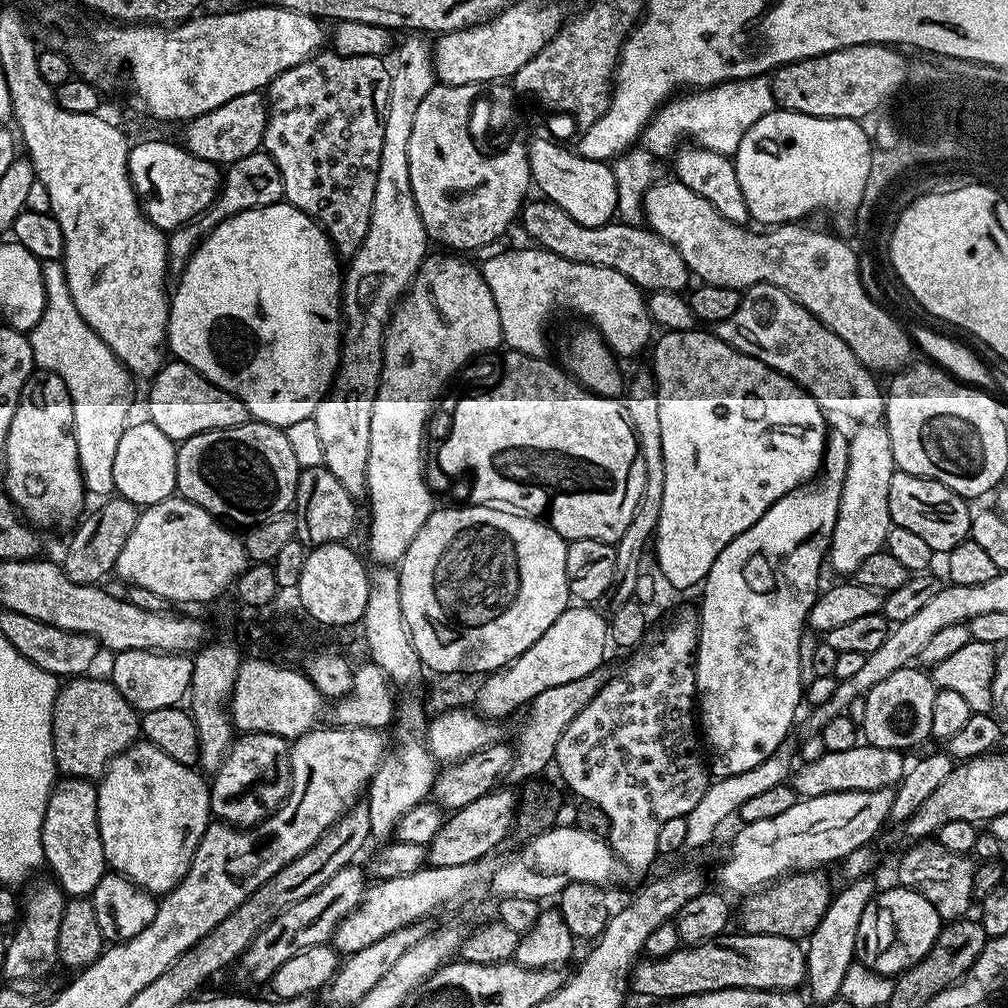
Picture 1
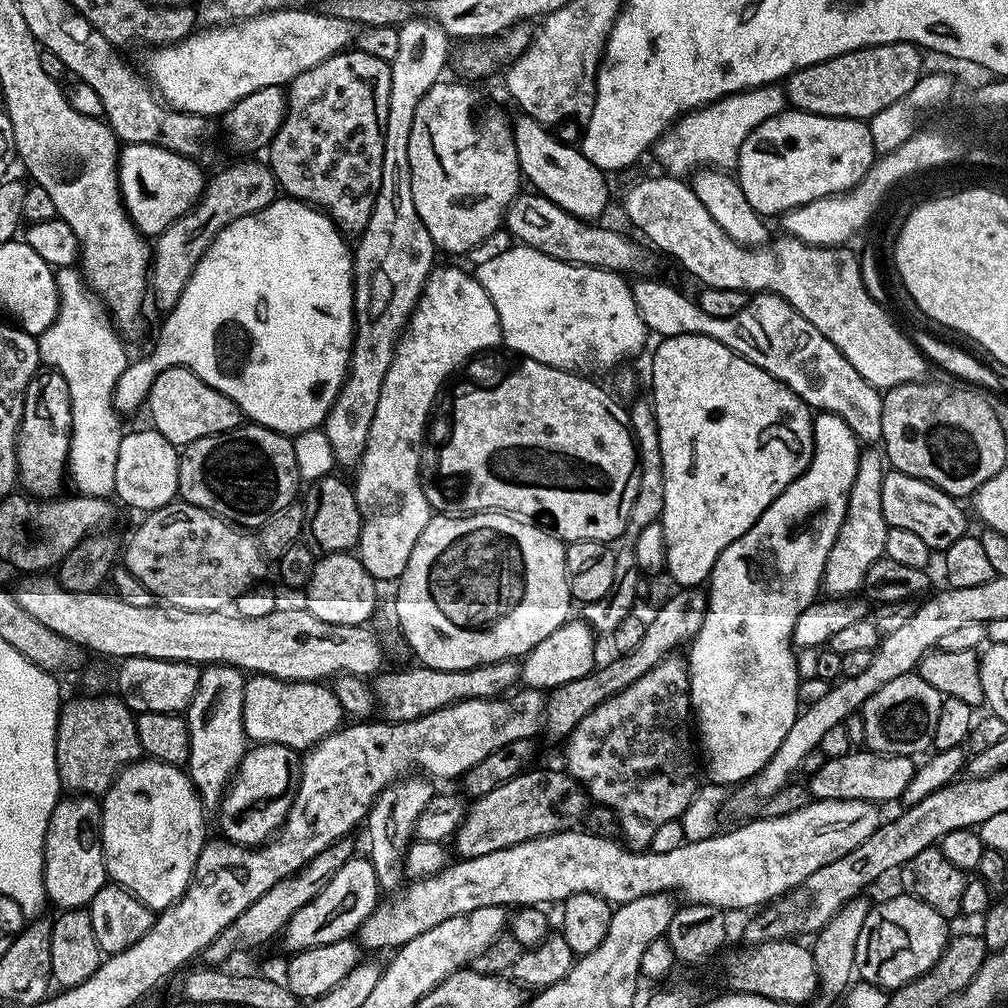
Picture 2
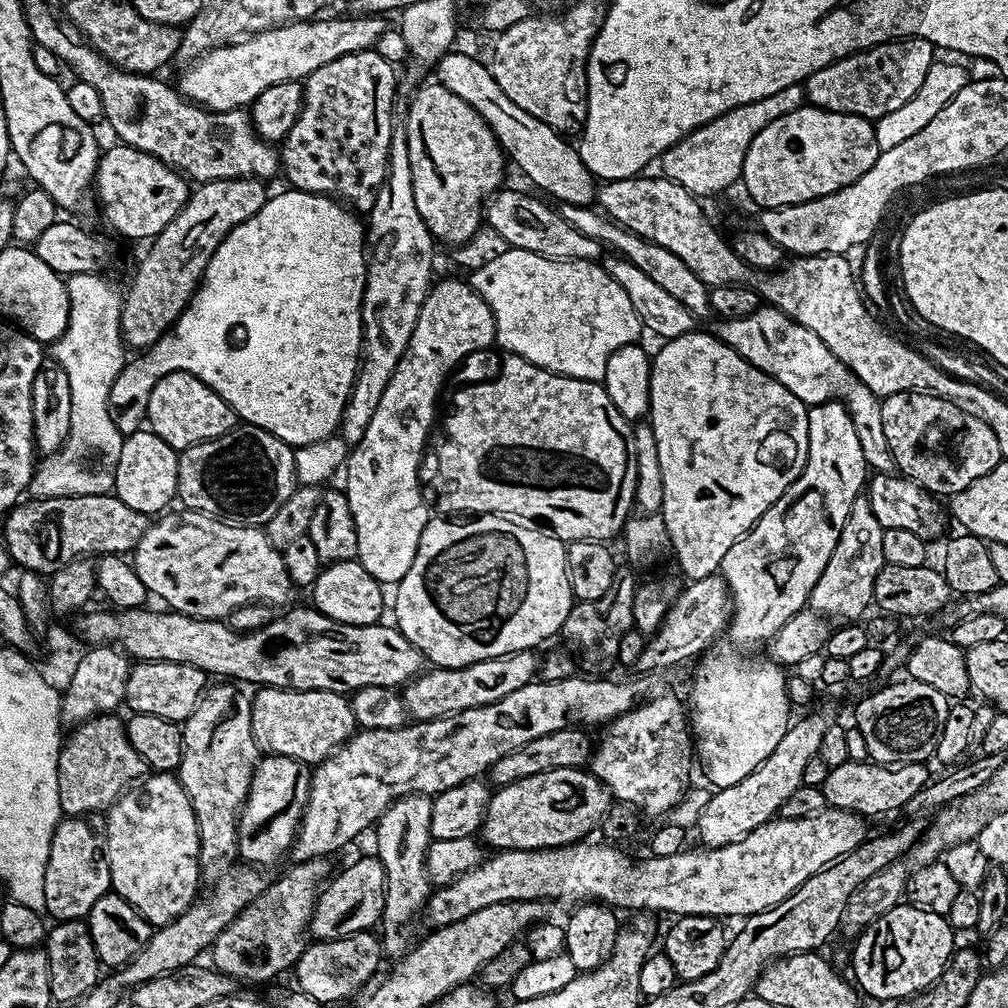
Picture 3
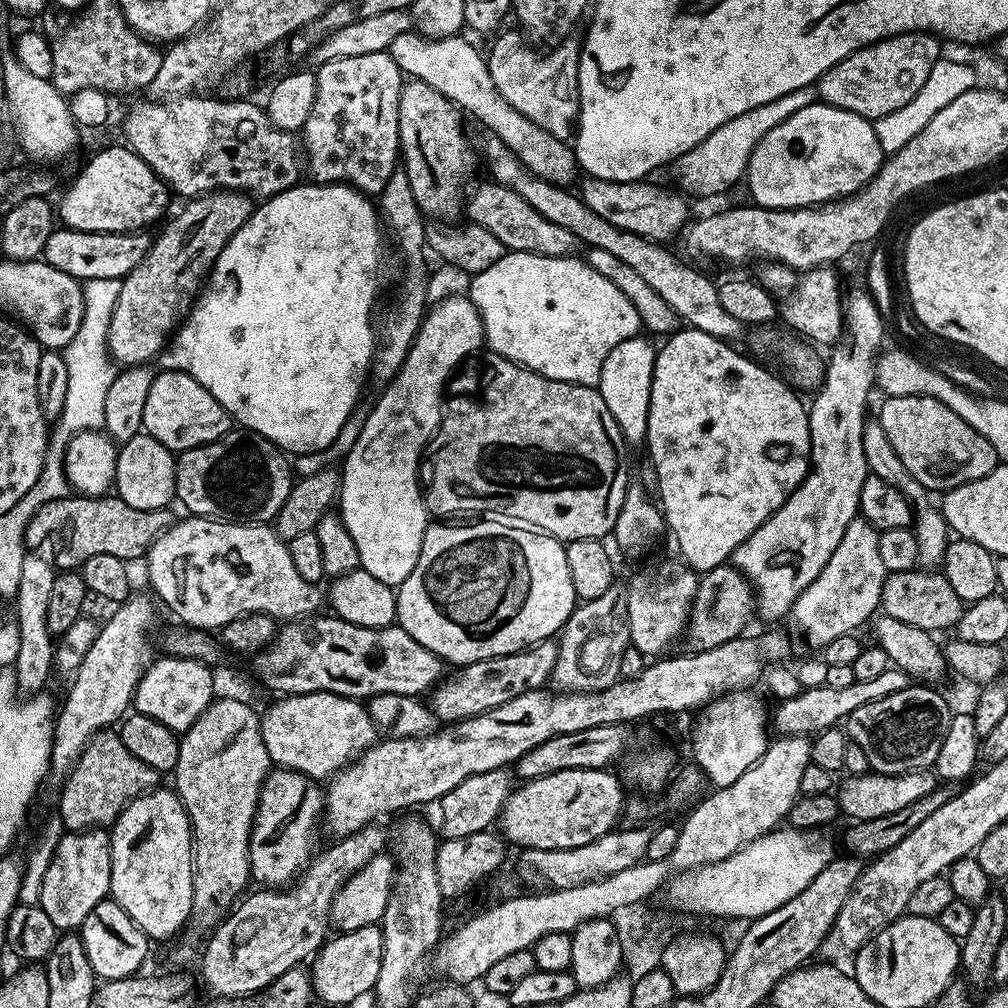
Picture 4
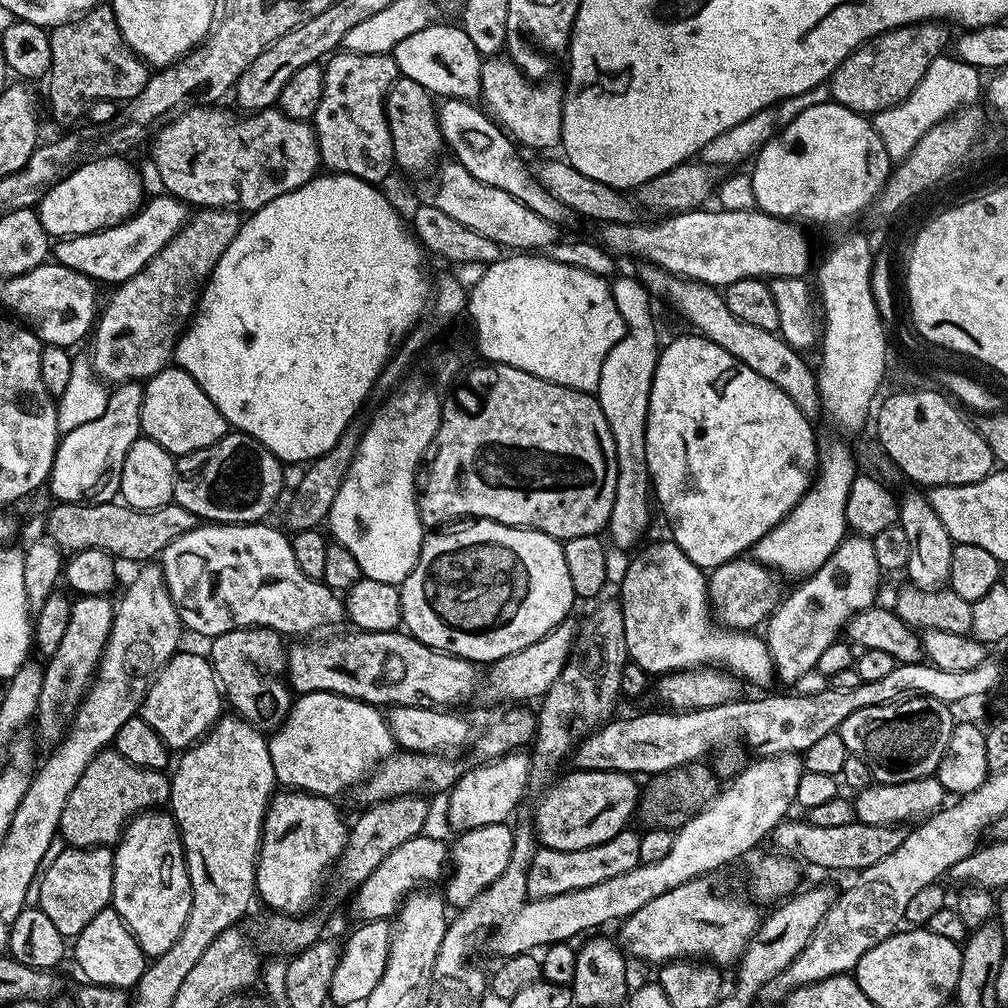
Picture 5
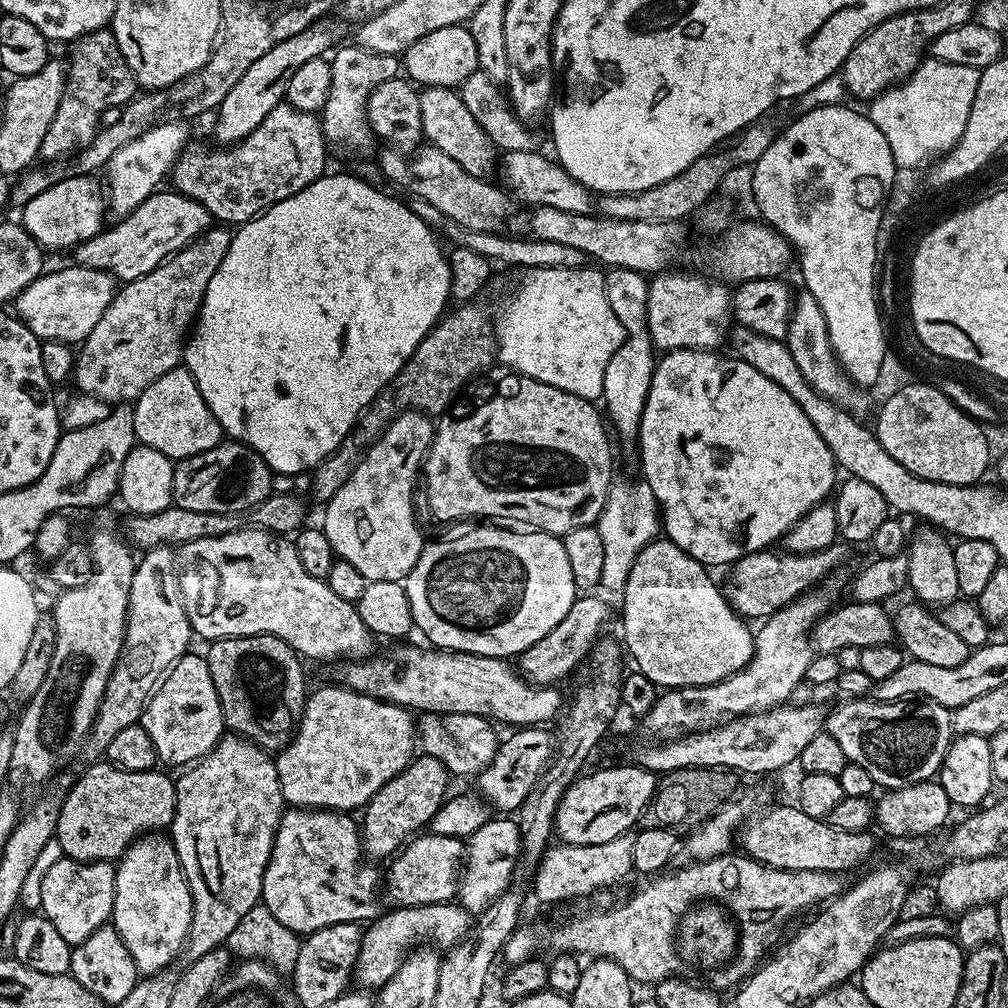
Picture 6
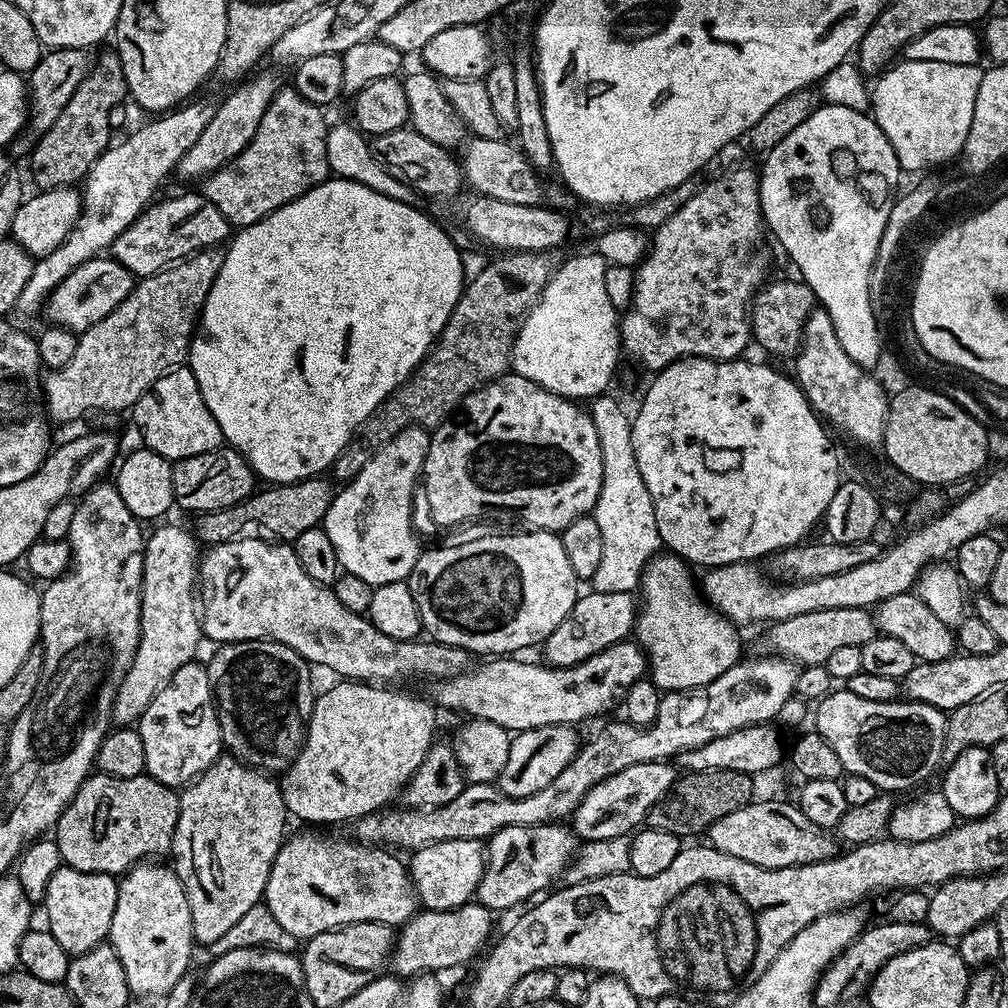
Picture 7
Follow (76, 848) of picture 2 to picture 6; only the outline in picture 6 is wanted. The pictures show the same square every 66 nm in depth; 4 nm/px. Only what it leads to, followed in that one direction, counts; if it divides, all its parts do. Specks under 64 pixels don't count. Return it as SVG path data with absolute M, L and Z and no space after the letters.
M59 858L44 872L40 880L39 911L73 946L86 942L94 930L98 930L112 919L116 869L109 861L82 862Z

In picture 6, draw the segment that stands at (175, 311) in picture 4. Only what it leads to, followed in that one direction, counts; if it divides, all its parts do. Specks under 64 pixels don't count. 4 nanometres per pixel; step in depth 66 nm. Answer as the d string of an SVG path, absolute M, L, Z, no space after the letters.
M209 226L199 238L190 241L163 264L150 270L150 274L142 274L142 278L127 281L117 291L110 306L106 306L106 314L98 318L98 326L90 330L78 348L74 381L83 395L104 400L109 406L120 406L135 401L136 397L144 393L146 386L150 386L150 382L174 370L181 363L185 340L204 301L206 286L210 286L214 270L222 266L222 258L226 258L226 250L230 250L232 238L233 233L227 227Z

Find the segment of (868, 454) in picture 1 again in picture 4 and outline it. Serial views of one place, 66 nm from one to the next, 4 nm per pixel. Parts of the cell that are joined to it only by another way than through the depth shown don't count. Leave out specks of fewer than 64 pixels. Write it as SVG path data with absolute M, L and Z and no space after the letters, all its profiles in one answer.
M857 518L846 526L846 534L842 534L842 542L830 554L830 562L822 566L822 574L806 586L802 594L794 602L790 620L796 623L798 631L810 647L823 650L826 642L834 642L834 638L855 633L864 623L877 615L882 598L885 571L882 557L878 554L878 538L880 532L869 520Z

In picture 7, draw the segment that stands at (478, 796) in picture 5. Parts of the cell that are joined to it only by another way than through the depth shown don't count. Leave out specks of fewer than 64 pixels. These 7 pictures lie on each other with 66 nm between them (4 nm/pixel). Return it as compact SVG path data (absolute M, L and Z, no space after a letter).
M566 724L538 726L525 732L517 732L512 736L510 758L506 758L506 766L502 766L502 774L498 781L500 791L510 798L526 798L530 794L538 794L576 757L578 739L575 727Z

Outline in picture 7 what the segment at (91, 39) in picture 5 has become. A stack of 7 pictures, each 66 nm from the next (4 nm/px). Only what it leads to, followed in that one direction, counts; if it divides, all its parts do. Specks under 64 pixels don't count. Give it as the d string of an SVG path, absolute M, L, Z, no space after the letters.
M109 50L101 60L99 57L93 63L92 73L81 82L78 90L74 90L70 102L66 102L62 114L58 114L58 122L54 122L50 130L39 133L40 141L32 152L32 180L37 189L76 186L87 177L94 162L109 148L113 139L110 112L114 106L125 103L127 96L122 62L115 51Z

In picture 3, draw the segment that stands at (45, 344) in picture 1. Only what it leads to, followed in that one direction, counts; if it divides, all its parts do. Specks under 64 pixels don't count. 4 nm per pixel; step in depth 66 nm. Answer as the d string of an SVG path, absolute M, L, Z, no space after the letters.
M87 272L86 274L74 274L67 277L66 283L68 286L68 297L70 298L70 318L68 319L68 325L66 330L58 337L58 339L52 341L50 345L51 359L58 362L58 366L62 366L62 370L66 370L66 378L70 378L70 430L68 436L64 440L63 446L56 452L45 455L36 468L33 469L31 476L31 482L28 483L29 497L31 499L40 499L42 497L86 497L86 496L104 496L109 495L115 489L115 467L118 462L118 458L121 457L122 446L124 445L125 435L120 432L117 426L114 424L114 420L110 418L108 410L108 399L110 398L110 386L114 386L114 378L118 378L118 374L126 363L126 345L124 342L124 336L120 333L120 305L122 303L121 289L116 289L110 281L107 280L107 275L99 272Z

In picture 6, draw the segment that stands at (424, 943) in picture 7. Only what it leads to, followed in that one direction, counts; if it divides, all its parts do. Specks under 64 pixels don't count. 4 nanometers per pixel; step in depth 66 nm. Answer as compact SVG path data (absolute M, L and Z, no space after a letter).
M459 902L414 904L411 908L396 906L391 910L393 912L385 911L377 916L363 929L364 937L360 943L360 953L354 973L355 983L357 980L360 983L357 985L361 989L379 990L383 988L386 982L390 982L390 978L394 978L398 966L402 966L404 957L421 942L436 940L437 949L451 950L456 945L465 943L474 928L473 913L465 910Z

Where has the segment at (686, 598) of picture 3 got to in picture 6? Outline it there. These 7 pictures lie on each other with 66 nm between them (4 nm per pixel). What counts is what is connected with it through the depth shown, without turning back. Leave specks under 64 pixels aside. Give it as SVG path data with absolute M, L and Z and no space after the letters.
M833 542L817 552L789 552L787 550L765 550L751 552L731 565L726 585L728 604L748 622L760 622L782 610L787 604L793 604L799 596L811 592L820 584L844 559L850 551L844 542Z

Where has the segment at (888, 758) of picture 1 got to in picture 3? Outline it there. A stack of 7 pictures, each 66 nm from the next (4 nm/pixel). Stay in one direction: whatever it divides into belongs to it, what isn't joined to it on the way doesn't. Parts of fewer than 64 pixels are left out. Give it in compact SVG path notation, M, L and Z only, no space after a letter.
M871 759L867 760L850 760L842 762L842 766L834 766L828 769L826 774L826 782L822 786L824 789L824 797L829 808L837 808L838 810L846 810L847 812L856 812L859 816L871 818L871 816L884 816L887 812L903 809L906 802L910 802L910 798L914 798L914 794L918 794L918 790L922 790L922 786L926 786L930 779L928 773L929 765L923 764L901 764L899 766L889 766L886 764L877 764Z

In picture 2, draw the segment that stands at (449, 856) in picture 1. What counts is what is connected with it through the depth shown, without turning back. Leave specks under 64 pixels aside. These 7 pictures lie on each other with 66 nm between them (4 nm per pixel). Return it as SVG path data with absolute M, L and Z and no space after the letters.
M521 771L520 775L502 782L490 794L479 797L476 804L464 813L464 820L456 831L457 857L469 860L494 850L509 848L539 836L549 836L555 832L566 832L577 827L585 819L590 807L590 797L573 776L567 771L532 772Z

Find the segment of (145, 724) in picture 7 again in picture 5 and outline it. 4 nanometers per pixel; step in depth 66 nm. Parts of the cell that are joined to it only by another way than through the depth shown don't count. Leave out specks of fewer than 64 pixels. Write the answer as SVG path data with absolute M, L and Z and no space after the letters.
M177 651L152 677L138 713L143 720L150 722L150 730L154 730L154 734L158 734L158 738L162 738L162 742L170 750L191 748L211 730L222 715L222 689L211 660L207 655L200 653L199 656L196 652L184 651Z

